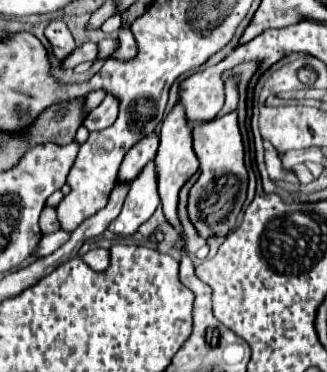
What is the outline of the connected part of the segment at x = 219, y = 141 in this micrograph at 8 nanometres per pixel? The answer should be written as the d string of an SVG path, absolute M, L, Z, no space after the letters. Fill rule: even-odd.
M227 113L221 119L215 119L211 123L195 127L193 149L201 163L201 175L189 195L189 217L203 237L227 235L235 227L237 215L239 215L239 211L245 203L245 197L247 197L247 169L245 169L245 161L243 161L245 151L243 151L243 137L241 137L239 123L237 123L237 113Z

